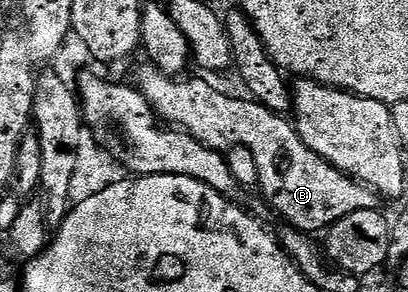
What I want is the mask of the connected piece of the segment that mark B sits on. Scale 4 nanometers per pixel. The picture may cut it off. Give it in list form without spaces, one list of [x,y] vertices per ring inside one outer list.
[[[151,62],[145,63],[145,68],[136,72],[135,87],[148,99],[153,112],[165,125],[178,128],[181,132],[188,132],[198,142],[213,148],[216,152],[227,153],[229,149],[240,145],[250,150],[258,168],[259,191],[264,191],[268,204],[284,219],[283,223],[289,228],[296,228],[300,232],[309,234],[323,233],[337,224],[342,218],[354,214],[358,210],[377,210],[382,204],[373,188],[367,188],[360,181],[338,171],[330,162],[326,162],[296,133],[295,123],[285,118],[281,113],[266,110],[257,100],[227,96],[208,86],[202,78],[184,80],[188,78],[173,78],[165,72],[159,72]]]

